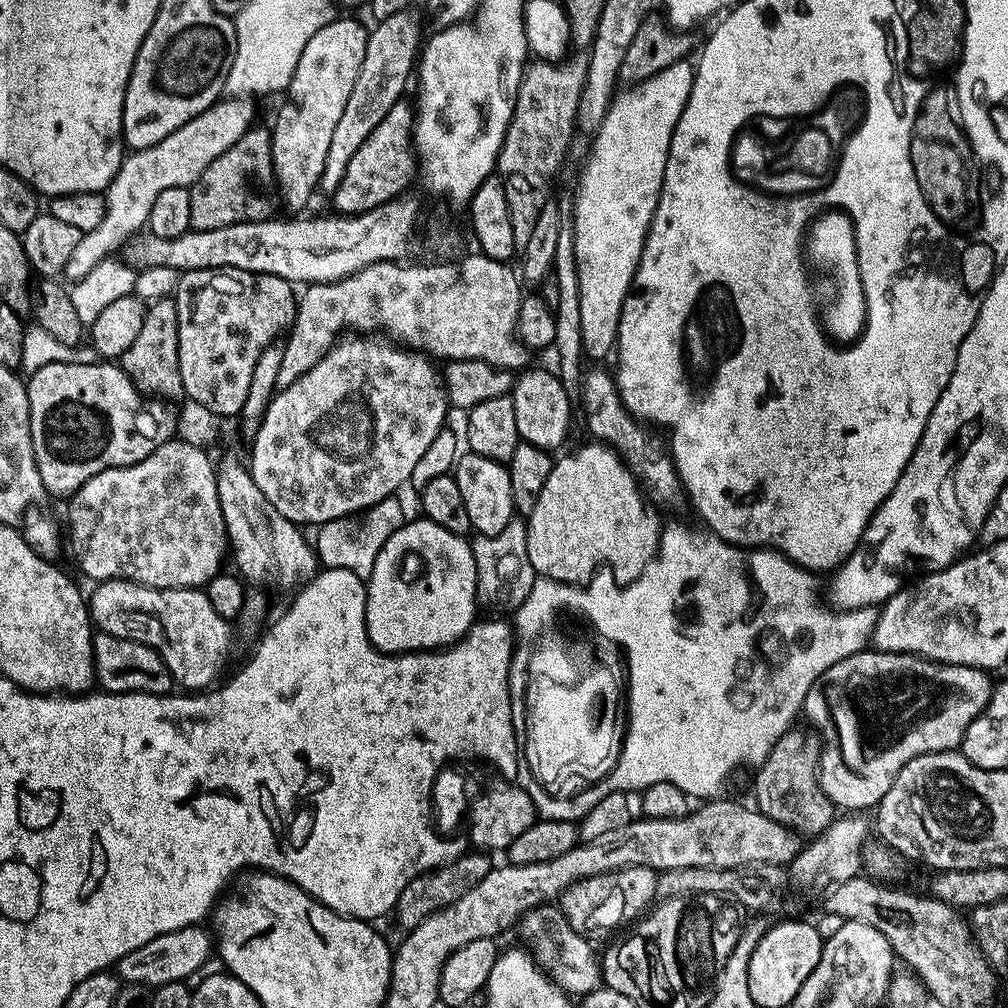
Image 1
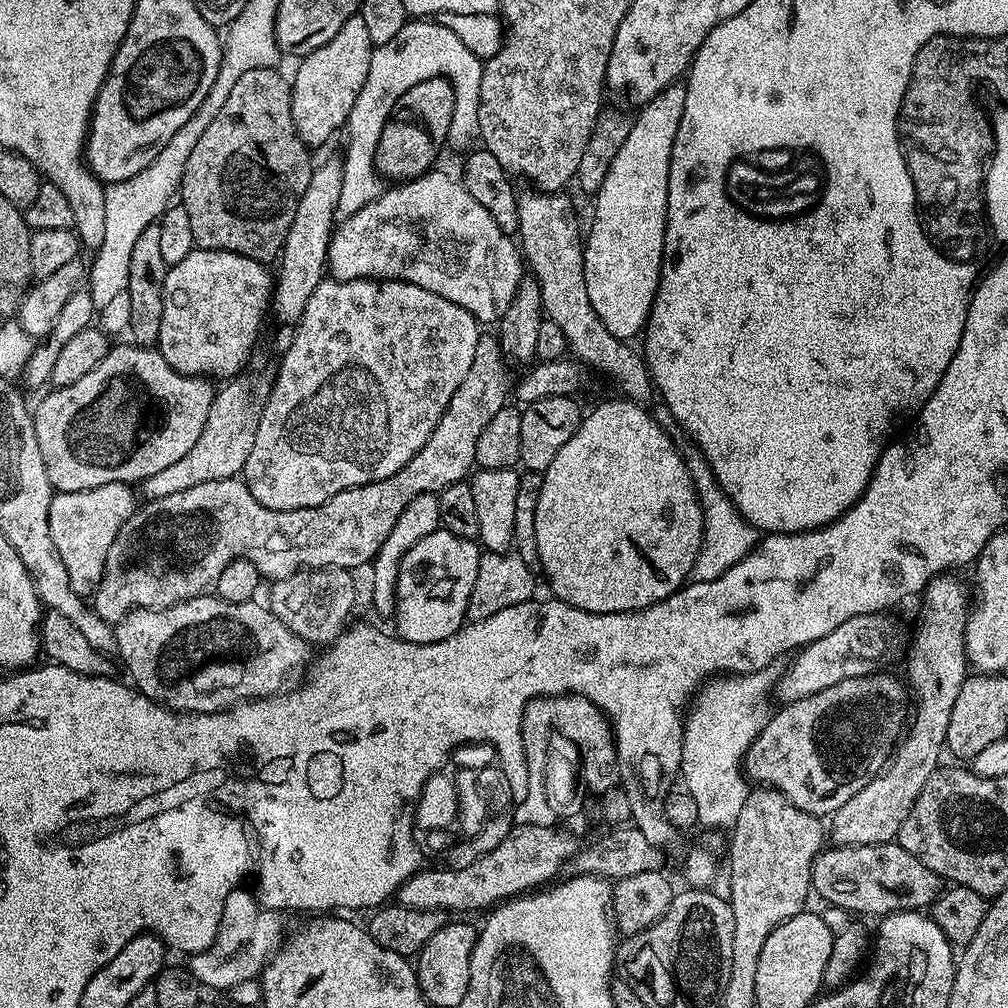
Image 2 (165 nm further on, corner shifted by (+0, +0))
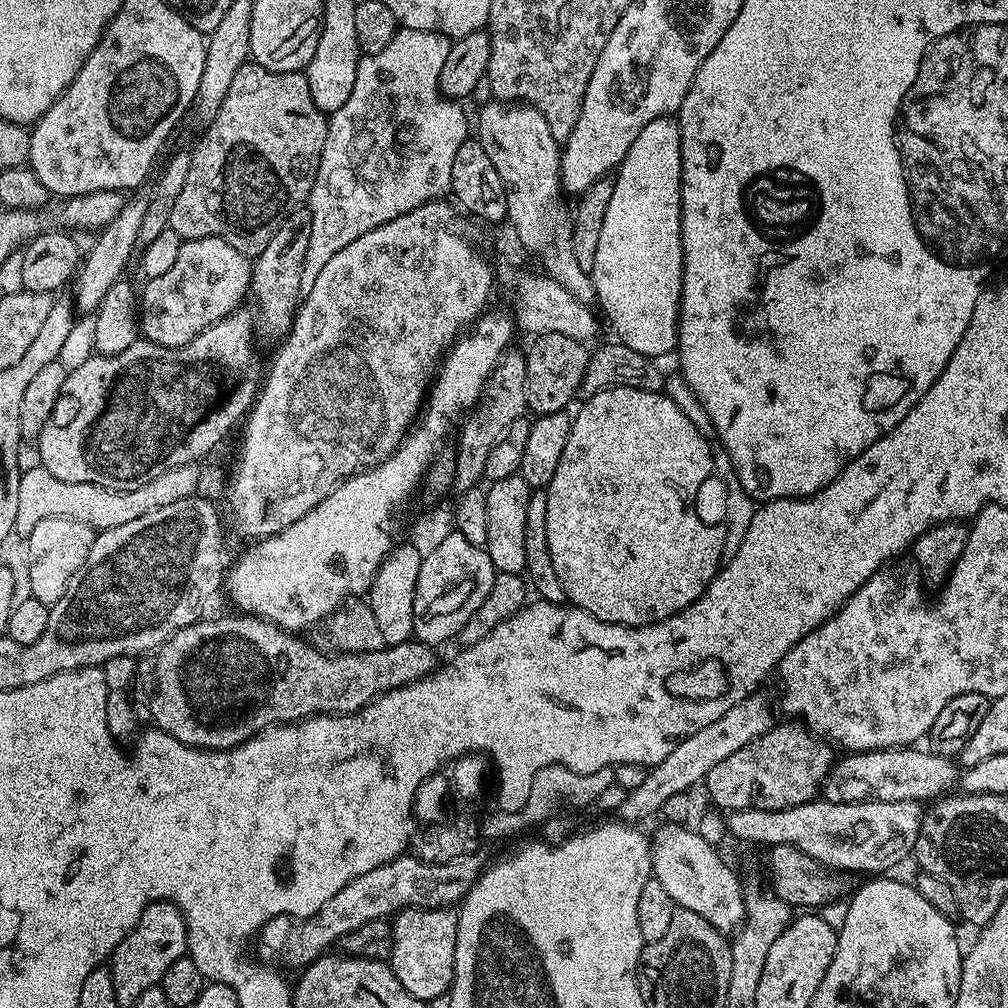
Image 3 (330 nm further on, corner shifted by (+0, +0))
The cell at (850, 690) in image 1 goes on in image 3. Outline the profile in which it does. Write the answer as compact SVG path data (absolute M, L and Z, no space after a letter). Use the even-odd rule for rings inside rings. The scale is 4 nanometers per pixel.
M777 723L754 743L734 750L730 758L718 762L718 766L708 772L708 796L718 807L724 808L720 810L782 810L817 799L834 763L833 745L808 731L803 723L784 723L788 724Z

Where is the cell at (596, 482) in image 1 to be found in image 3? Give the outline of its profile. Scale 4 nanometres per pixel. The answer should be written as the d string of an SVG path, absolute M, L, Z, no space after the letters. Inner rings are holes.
M611 388L583 402L572 416L566 450L562 450L558 470L554 470L554 478L546 489L546 542L550 546L550 562L554 562L554 571L562 581L568 600L602 622L641 628L643 624L669 620L700 599L725 559L724 550L706 548L706 544L724 544L724 538L710 538L710 522L700 520L692 505L696 493L713 475L712 462L700 462L700 468L704 468L700 480L684 484L680 480L676 482L676 490L662 488L662 492L656 492L654 456L660 458L660 452L668 450L666 444L672 438L698 438L694 422L663 391Z

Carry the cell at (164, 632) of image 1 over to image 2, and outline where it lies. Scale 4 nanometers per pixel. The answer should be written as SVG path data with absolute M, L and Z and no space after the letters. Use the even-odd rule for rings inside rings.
M205 594L169 608L136 608L128 612L115 629L116 652L132 675L131 683L149 702L163 704L173 712L219 712L249 698L277 695L287 685L284 683L292 671L309 663L310 645L294 635L271 608L256 603L231 604L215 594Z

